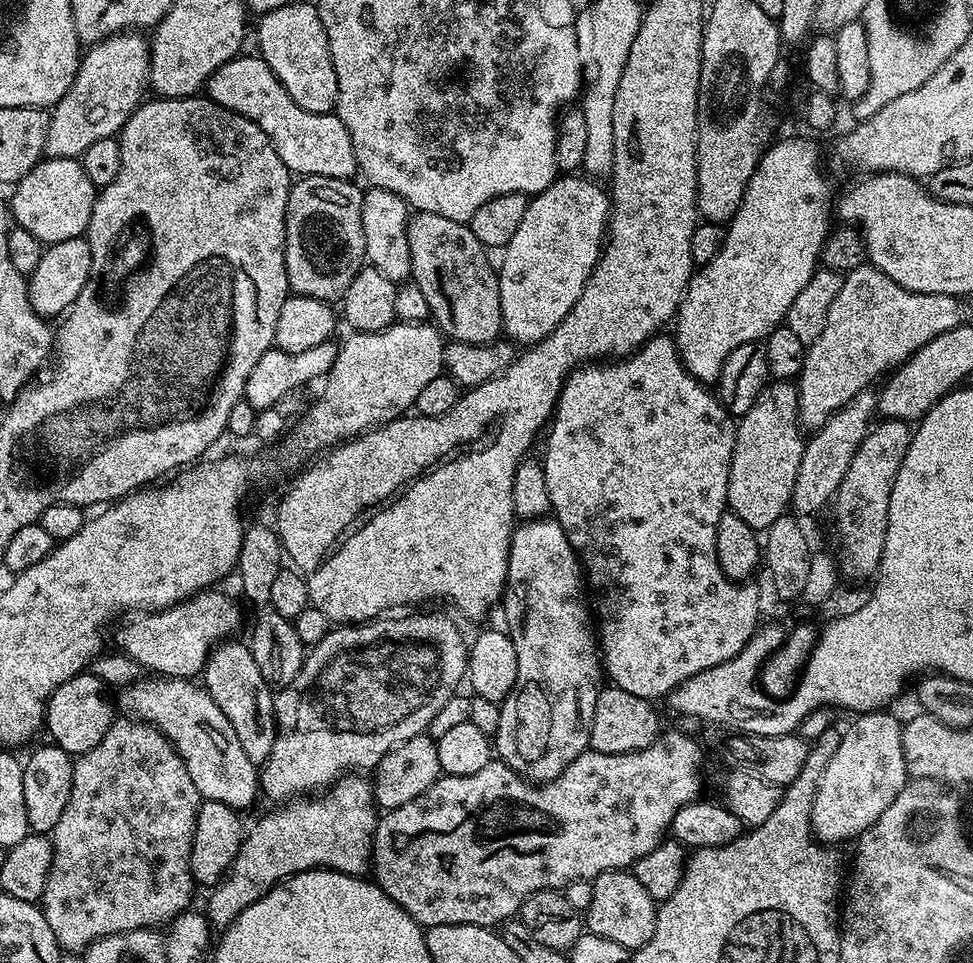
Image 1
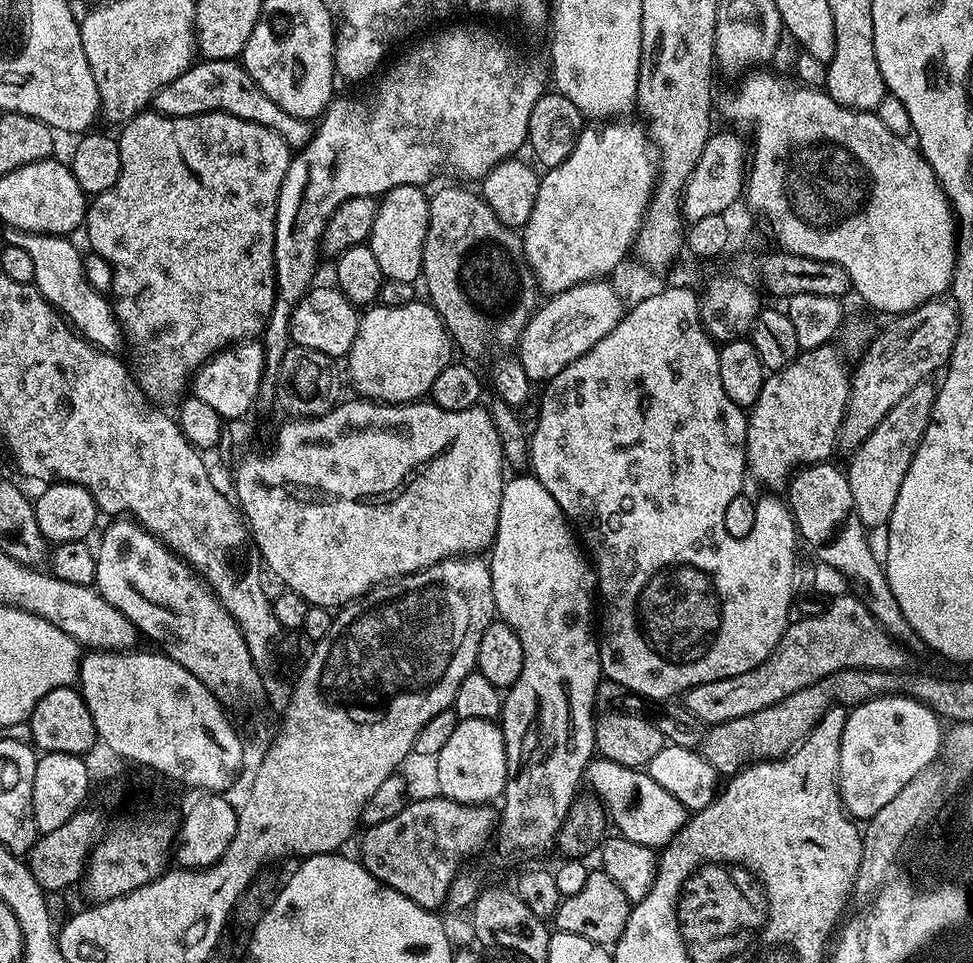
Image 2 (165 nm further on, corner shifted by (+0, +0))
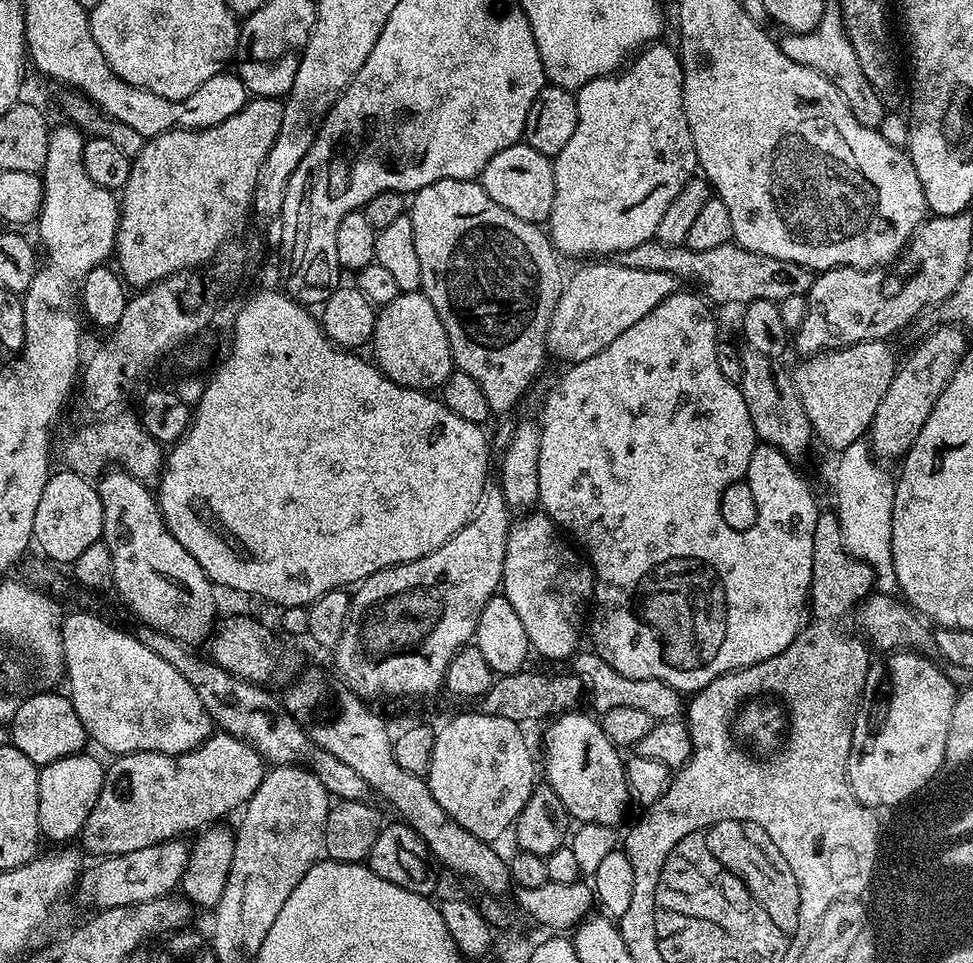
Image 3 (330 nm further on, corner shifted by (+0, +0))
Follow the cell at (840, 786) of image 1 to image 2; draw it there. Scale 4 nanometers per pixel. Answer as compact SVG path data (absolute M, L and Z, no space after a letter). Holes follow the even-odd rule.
M879 696L855 705L848 712L846 726L840 739L840 801L849 816L867 822L872 816L880 816L887 804L905 795L904 787L924 766L939 756L942 737L942 721L934 710L909 696Z

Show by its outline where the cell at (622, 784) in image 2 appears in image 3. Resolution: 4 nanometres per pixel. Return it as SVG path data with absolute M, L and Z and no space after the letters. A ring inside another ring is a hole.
M573 710L558 715L551 721L552 724L544 732L544 764L542 760L542 776L546 779L547 787L562 798L562 806L566 806L569 817L580 824L600 823L611 826L619 825L623 818L624 811L628 808L630 791L628 779L624 773L625 757L621 755L615 744L606 738L599 719L587 711Z

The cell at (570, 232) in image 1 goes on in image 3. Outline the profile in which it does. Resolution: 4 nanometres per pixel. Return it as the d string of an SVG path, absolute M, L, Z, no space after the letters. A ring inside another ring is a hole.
M653 42L647 45L623 70L617 71L610 76L599 76L590 82L586 82L586 86L575 89L574 95L578 106L578 126L574 126L574 138L570 138L570 142L566 142L566 147L554 157L552 165L554 170L554 206L546 221L546 231L557 253L563 254L565 257L568 255L588 256L584 258L608 258L611 257L608 256L611 252L613 254L625 252L655 237L658 222L661 222L662 216L670 208L674 198L677 198L678 194L688 184L688 181L693 179L698 168L694 142L690 138L690 126L686 122L686 114L682 106L683 81L682 66L680 65L677 49L675 47L667 48L664 42Z

